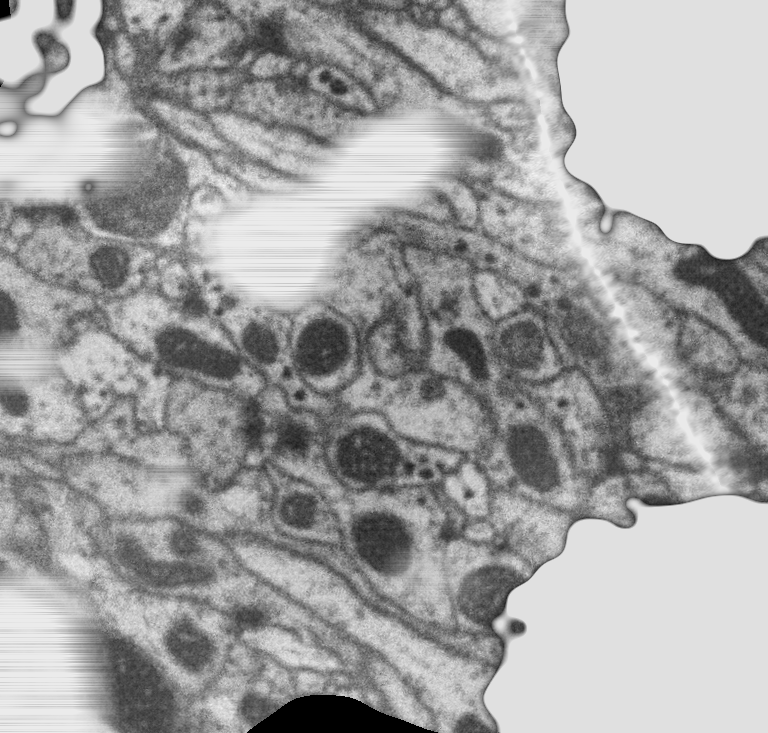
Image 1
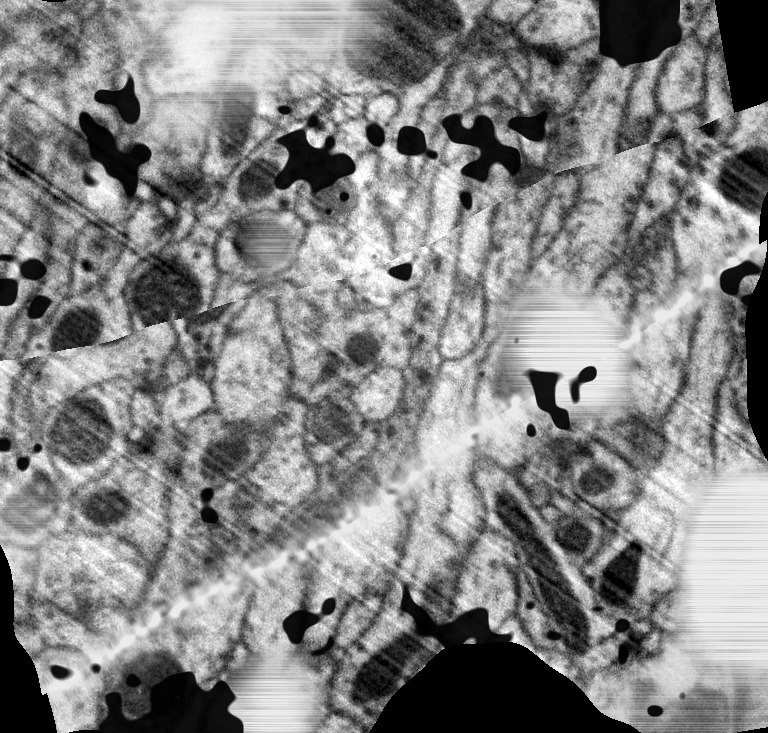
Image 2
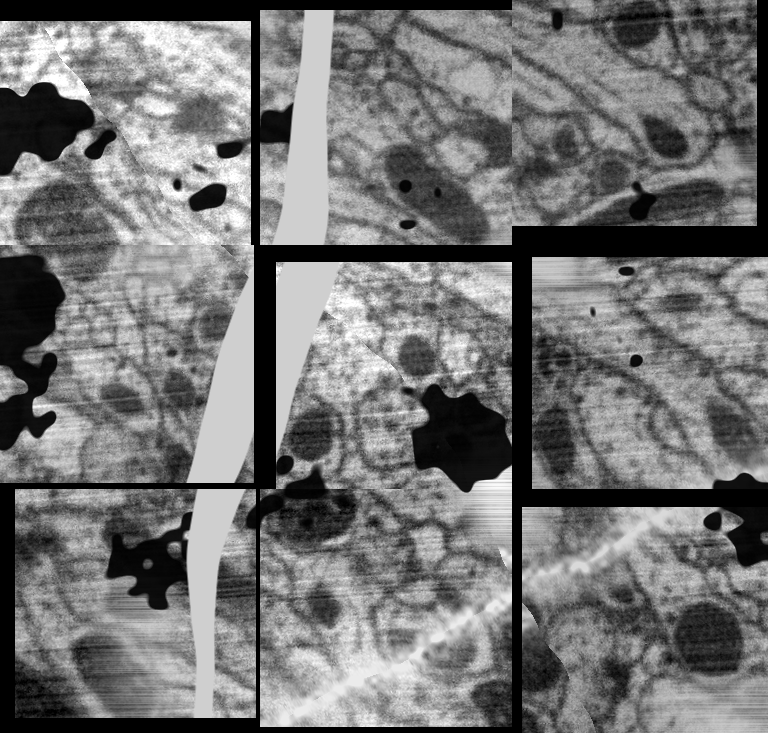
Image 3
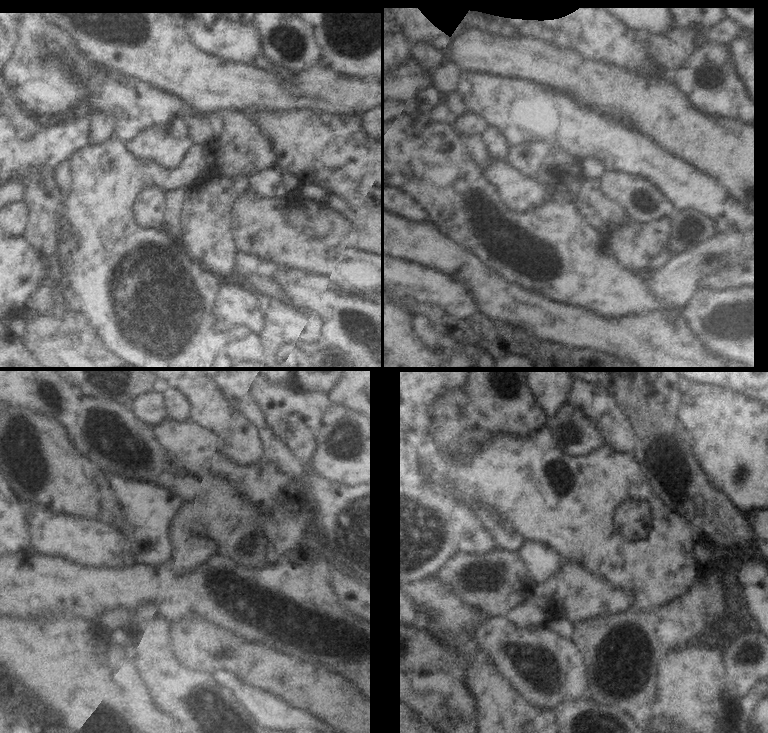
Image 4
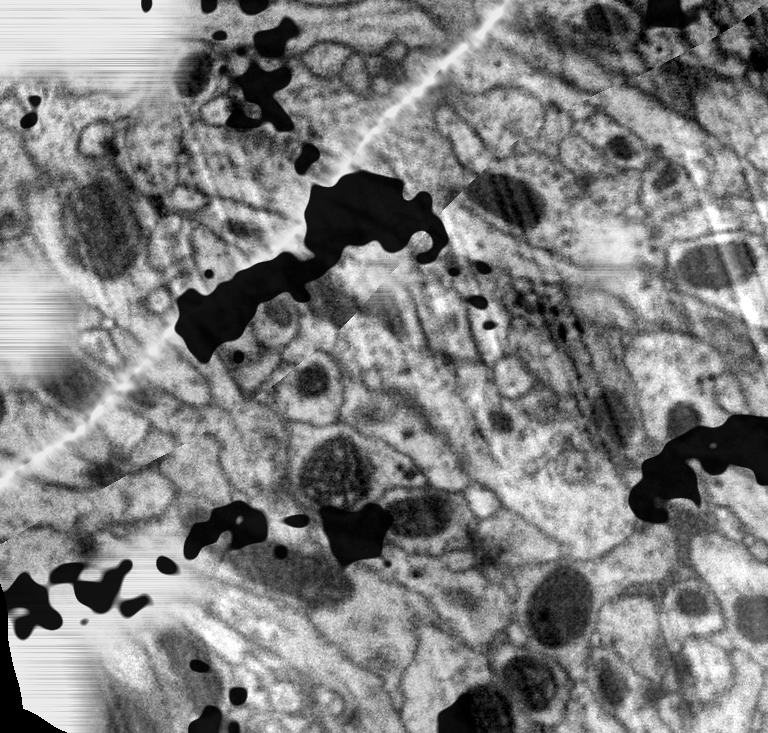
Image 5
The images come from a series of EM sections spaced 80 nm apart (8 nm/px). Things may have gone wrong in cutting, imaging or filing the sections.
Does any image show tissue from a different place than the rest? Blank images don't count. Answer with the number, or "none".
none

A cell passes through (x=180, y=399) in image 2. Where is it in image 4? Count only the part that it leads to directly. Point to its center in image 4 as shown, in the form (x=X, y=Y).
(x=542, y=562)

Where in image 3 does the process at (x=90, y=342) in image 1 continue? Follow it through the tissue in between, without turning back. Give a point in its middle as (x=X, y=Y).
(x=55, y=434)

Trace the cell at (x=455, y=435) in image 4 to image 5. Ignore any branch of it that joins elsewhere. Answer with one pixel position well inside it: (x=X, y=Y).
(x=444, y=316)

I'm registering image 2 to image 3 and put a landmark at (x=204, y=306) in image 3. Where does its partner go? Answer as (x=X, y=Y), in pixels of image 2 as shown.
(x=344, y=187)

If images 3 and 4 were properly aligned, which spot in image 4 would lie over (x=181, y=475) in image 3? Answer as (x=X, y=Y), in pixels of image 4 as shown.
(x=294, y=510)

